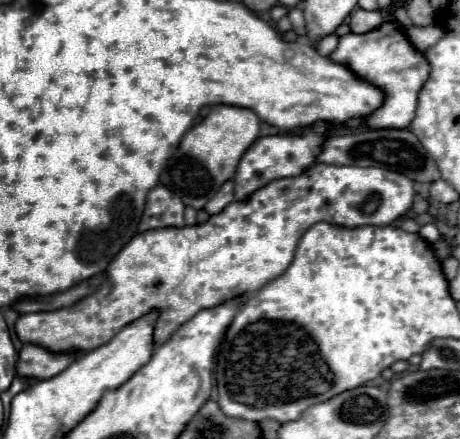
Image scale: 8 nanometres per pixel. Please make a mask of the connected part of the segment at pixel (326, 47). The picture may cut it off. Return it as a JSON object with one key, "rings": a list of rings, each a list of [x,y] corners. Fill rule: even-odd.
{"rings":[[[328,36],[328,38],[322,38],[318,44],[318,52],[322,54],[322,56],[330,56],[332,52],[334,52],[334,48],[338,46],[338,36]]]}

